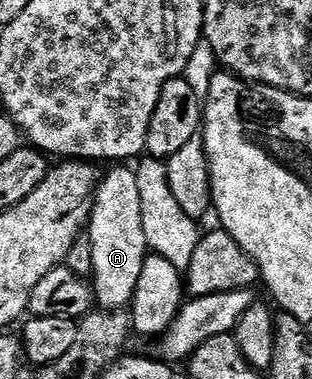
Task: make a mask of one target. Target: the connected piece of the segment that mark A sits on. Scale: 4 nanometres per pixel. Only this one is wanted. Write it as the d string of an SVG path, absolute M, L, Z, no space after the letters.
M111 166L108 172L102 173L99 187L95 190L95 202L91 205L91 218L89 221L89 239L91 241L91 271L89 273L89 284L93 289L93 300L103 310L123 310L131 304L138 286L138 278L141 276L143 259L148 255L149 249L142 230L140 193L137 191L137 178L135 168L131 166Z

